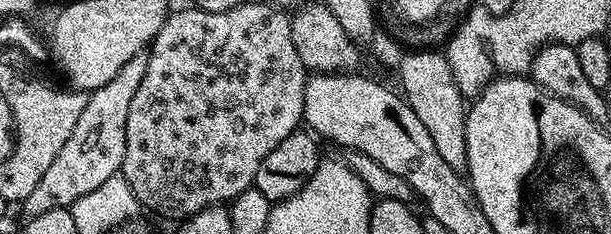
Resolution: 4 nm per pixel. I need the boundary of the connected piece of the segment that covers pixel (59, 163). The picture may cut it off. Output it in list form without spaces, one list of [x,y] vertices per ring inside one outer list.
[[[148,52],[136,53],[127,59],[127,63],[123,63],[119,75],[115,75],[111,83],[89,93],[87,107],[83,107],[83,115],[79,115],[79,120],[75,122],[75,131],[71,131],[59,155],[55,155],[51,167],[47,167],[43,179],[39,179],[35,191],[31,191],[23,202],[23,209],[29,217],[43,215],[43,211],[52,209],[69,209],[83,199],[83,195],[95,191],[95,187],[120,174],[123,155],[127,151],[127,111],[147,71],[148,58]]]

